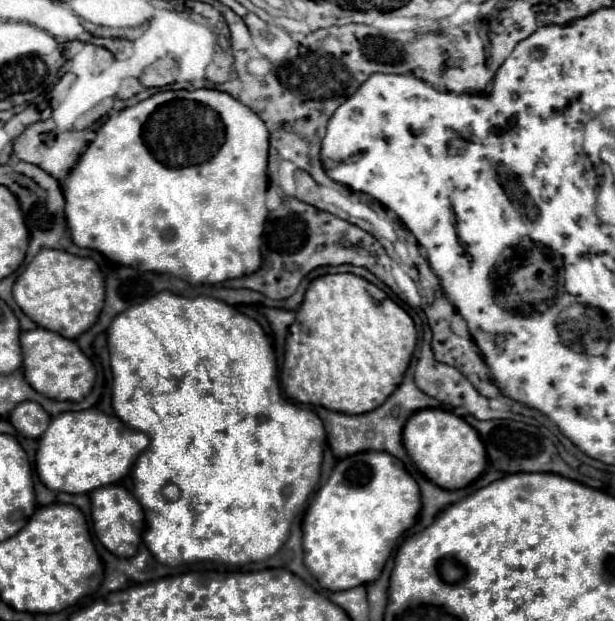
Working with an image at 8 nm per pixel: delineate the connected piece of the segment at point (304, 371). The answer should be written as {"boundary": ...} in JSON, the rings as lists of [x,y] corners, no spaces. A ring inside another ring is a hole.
{"boundary":[[[326,274],[316,278],[308,286],[304,302],[296,311],[296,320],[291,325],[286,339],[280,384],[286,397],[296,402],[324,406],[328,410],[344,414],[366,414],[384,404],[384,400],[398,388],[410,364],[414,348],[416,348],[414,320],[408,316],[406,310],[392,302],[384,290],[356,274]]]}

